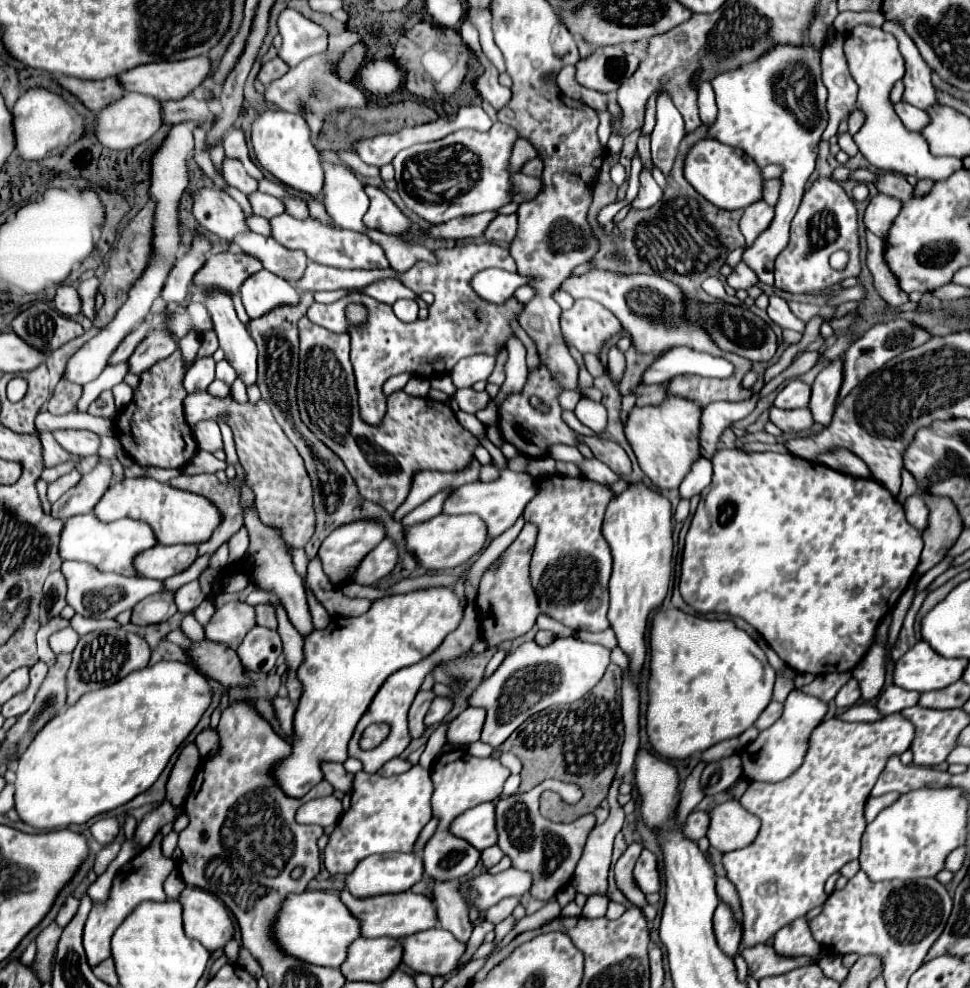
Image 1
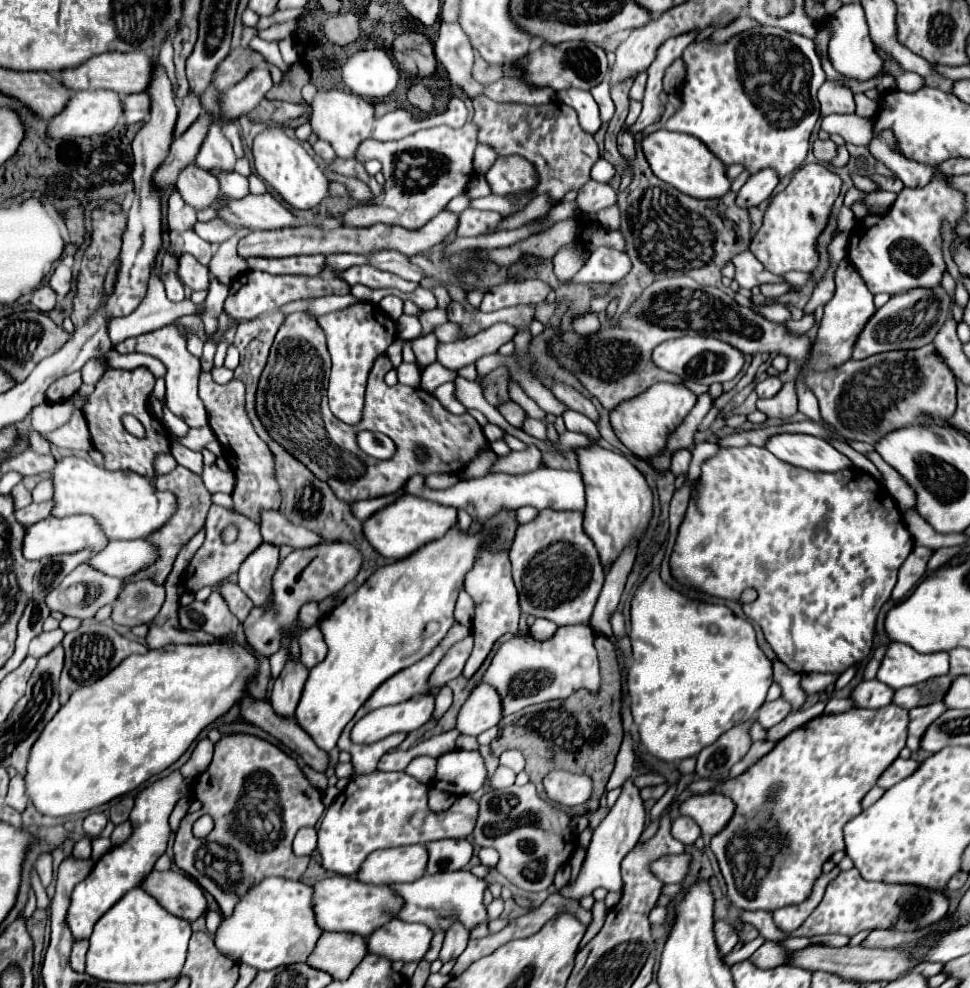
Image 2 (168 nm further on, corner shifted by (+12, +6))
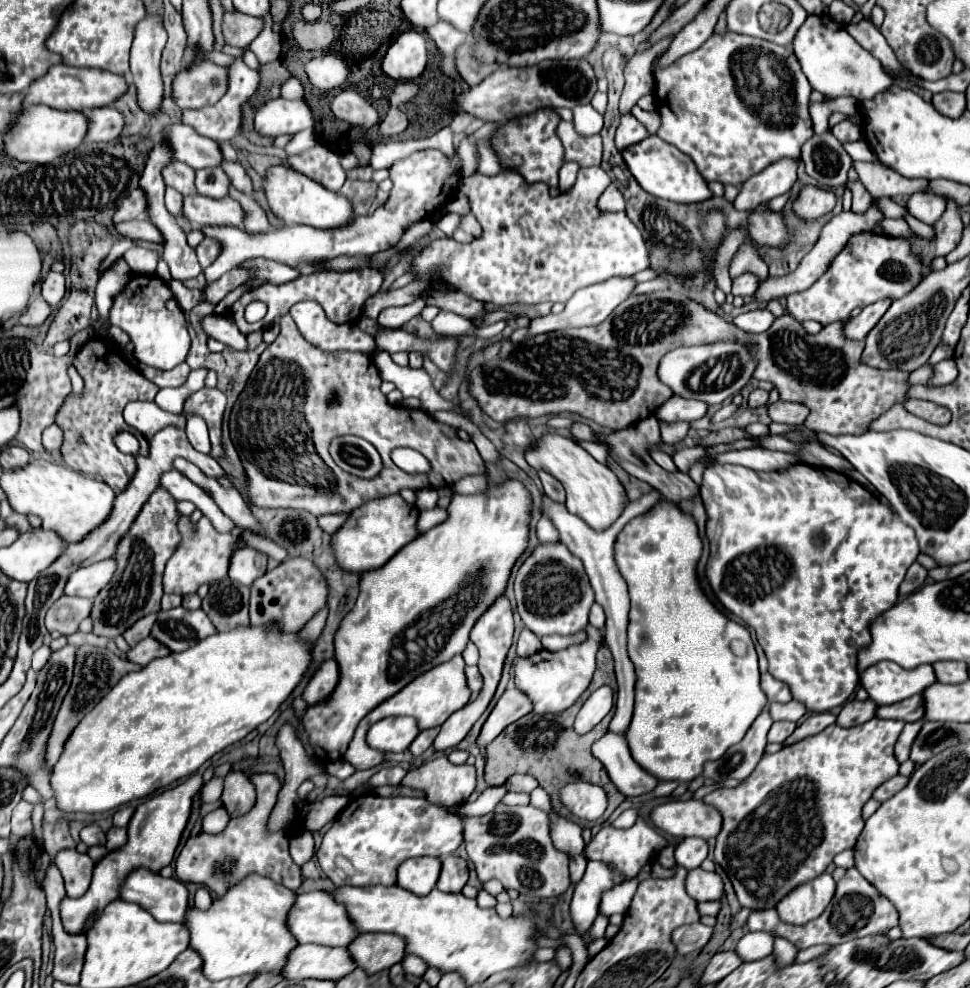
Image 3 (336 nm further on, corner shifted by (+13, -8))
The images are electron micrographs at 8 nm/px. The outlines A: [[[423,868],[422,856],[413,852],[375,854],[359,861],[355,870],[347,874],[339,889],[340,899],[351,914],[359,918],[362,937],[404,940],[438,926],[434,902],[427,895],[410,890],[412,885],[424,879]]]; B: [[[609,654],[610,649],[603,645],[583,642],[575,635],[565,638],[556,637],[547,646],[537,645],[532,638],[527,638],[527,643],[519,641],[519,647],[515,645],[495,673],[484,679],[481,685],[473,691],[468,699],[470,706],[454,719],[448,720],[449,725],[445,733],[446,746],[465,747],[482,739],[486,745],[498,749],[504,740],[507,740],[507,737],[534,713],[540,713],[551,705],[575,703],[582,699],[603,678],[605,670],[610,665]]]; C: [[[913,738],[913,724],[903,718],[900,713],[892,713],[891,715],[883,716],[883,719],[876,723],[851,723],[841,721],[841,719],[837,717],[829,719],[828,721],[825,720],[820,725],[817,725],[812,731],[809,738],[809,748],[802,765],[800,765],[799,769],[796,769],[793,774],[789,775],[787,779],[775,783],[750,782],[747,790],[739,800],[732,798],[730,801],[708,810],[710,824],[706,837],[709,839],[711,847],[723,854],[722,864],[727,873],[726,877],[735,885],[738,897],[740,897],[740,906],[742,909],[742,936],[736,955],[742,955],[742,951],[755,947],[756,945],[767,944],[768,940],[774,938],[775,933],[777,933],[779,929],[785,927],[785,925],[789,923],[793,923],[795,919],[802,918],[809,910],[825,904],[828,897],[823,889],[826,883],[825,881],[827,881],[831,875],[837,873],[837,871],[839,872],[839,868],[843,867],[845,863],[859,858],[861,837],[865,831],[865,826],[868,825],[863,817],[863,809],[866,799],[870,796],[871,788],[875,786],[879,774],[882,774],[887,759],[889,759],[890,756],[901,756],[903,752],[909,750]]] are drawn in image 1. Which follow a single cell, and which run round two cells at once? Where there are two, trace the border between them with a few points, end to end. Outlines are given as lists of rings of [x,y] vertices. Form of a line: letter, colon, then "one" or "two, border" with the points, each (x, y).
A: two, border (342, 888), (356, 897), (409, 890)
B: two, border (470, 706), (479, 706), (485, 712), (480, 734), (481, 738)
C: two, border (739, 800), (738, 802), (759, 820), (758, 832), (749, 844), (723, 854)

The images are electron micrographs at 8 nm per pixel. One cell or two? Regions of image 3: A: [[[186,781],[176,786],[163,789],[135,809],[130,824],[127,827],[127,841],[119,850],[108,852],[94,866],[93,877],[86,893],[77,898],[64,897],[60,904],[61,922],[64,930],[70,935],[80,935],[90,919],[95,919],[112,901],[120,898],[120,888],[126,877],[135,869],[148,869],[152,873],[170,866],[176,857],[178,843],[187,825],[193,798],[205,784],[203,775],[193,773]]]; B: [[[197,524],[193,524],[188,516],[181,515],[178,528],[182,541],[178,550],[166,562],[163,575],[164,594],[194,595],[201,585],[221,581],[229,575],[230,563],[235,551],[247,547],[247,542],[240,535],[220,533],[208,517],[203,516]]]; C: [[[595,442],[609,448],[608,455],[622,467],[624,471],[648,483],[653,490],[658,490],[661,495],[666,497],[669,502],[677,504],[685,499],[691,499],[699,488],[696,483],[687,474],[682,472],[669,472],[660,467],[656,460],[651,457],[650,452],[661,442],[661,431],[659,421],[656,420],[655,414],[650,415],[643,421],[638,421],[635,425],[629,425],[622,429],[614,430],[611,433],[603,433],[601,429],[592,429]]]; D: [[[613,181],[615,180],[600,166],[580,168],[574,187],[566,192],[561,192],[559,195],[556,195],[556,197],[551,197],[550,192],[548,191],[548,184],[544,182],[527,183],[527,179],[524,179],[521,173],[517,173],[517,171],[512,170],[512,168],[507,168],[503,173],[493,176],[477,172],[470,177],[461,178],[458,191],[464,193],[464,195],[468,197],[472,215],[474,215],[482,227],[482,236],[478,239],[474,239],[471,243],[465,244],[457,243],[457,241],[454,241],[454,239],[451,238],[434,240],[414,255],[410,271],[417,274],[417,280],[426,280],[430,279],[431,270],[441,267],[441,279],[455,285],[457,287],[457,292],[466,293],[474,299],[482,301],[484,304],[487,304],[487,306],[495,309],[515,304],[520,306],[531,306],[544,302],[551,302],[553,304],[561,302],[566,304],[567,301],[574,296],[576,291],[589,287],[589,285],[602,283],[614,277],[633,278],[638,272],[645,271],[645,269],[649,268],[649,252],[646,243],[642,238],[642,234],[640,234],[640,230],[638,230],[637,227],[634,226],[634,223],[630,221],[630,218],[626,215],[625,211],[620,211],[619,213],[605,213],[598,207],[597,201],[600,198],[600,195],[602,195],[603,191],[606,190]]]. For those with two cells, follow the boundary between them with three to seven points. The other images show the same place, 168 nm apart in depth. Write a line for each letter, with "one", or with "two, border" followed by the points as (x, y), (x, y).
A: one
B: one
C: one
D: one

